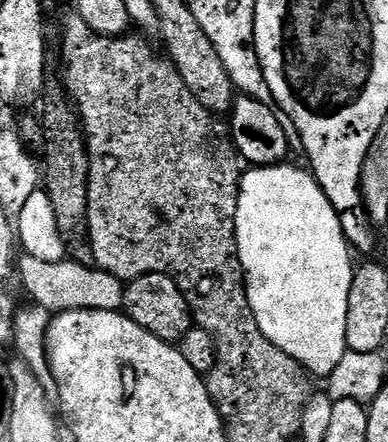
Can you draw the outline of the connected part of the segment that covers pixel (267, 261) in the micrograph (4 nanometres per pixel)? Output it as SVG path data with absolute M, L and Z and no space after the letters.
M288 165L257 166L243 171L236 209L236 251L244 270L248 303L262 336L282 348L309 375L329 376L350 350L346 324L354 273L353 251L344 236L340 214L325 196L319 181L307 169Z

